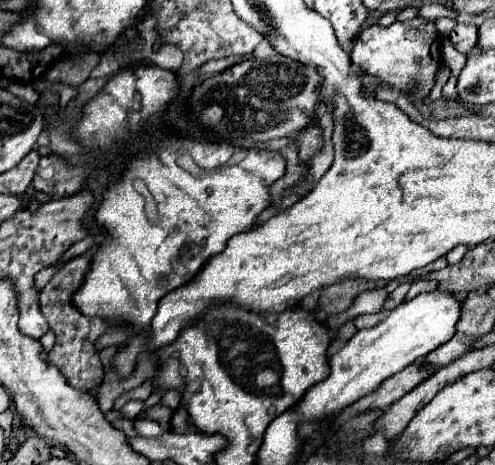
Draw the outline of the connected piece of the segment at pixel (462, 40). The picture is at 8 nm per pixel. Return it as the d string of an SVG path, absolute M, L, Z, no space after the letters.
M456 25L450 33L450 43L454 45L456 51L468 55L474 47L476 47L476 41L478 41L478 27L474 25Z

